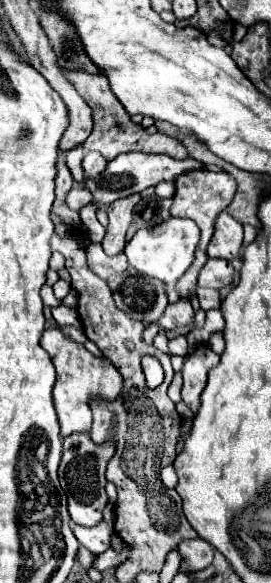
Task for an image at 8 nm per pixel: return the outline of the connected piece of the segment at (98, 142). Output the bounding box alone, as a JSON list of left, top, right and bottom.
[71,70,189,160]

